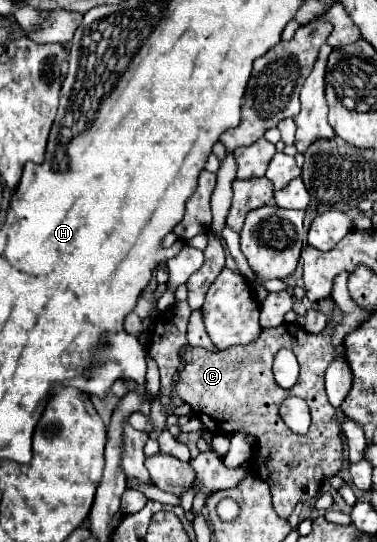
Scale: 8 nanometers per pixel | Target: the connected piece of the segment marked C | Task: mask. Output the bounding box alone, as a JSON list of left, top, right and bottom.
[175,319,343,519]

